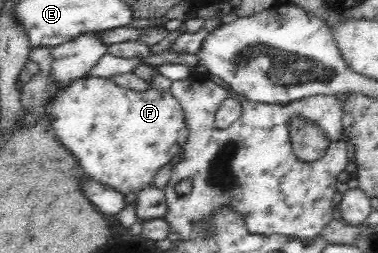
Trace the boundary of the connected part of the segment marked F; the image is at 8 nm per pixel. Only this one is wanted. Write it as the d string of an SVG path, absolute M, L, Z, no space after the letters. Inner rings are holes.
M79 79L59 90L51 100L52 113L49 114L55 135L59 141L79 159L83 169L95 179L113 189L126 194L138 191L152 181L154 173L166 164L184 146L187 126L179 102L167 91L147 89L145 93L119 87L111 79Z

